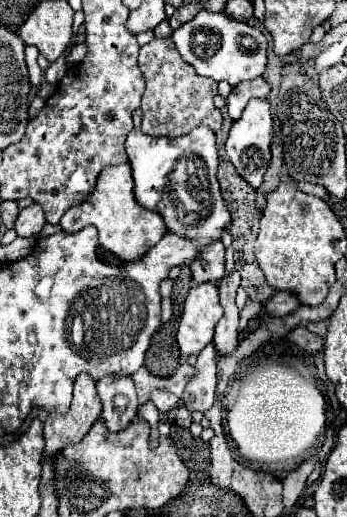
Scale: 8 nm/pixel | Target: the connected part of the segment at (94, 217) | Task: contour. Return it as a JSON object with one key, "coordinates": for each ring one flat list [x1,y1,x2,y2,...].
{"coordinates":[[128,163,106,167,98,177,98,183,96,183,92,195,82,205,70,207,62,215,62,219,60,219,62,231,78,233,86,225,94,225,98,229,100,245,106,251,118,255,122,261,128,261,128,263,138,261,140,257,144,257,148,253,148,249,152,245,156,245,164,237,164,233,168,229,164,229,164,219,160,217,160,213,152,213,150,209,136,205,136,197,134,197,132,189,134,189,134,181,132,181,132,171,130,171]]}

